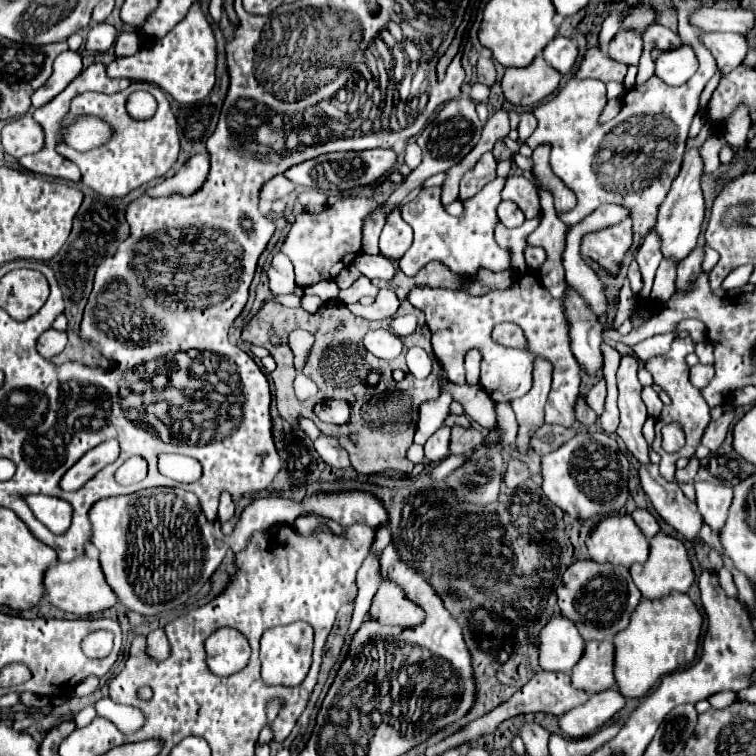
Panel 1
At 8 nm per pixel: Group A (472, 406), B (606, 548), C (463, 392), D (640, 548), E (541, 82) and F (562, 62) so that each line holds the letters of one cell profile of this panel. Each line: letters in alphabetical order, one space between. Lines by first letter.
A C
B D
E
F

